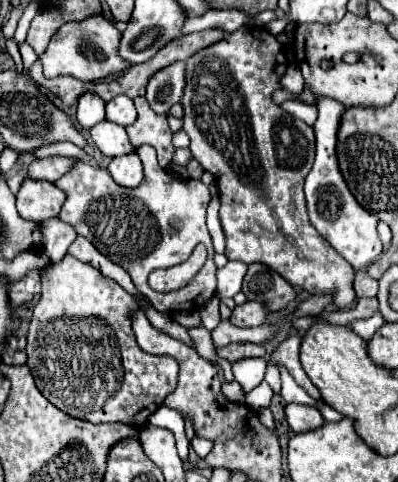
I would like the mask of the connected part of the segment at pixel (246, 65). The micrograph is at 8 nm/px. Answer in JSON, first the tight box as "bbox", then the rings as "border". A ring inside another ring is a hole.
{"bbox":[181,27,357,309],"border":[[[241,27],[219,43],[197,51],[197,55],[189,57],[185,63],[185,91],[181,97],[185,111],[183,129],[191,139],[191,155],[205,171],[213,173],[219,187],[219,219],[225,233],[225,257],[247,265],[267,265],[293,287],[301,287],[309,293],[333,293],[337,307],[347,309],[357,299],[353,291],[353,267],[317,233],[305,209],[303,181],[315,159],[313,127],[287,115],[287,111],[271,99],[273,91],[283,89],[279,79],[285,71],[285,51],[265,27]]]}

